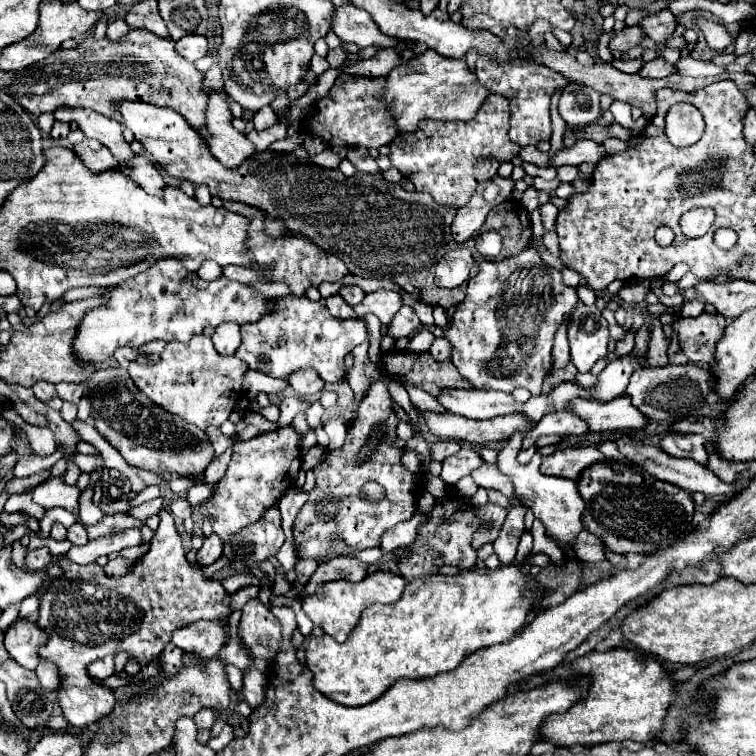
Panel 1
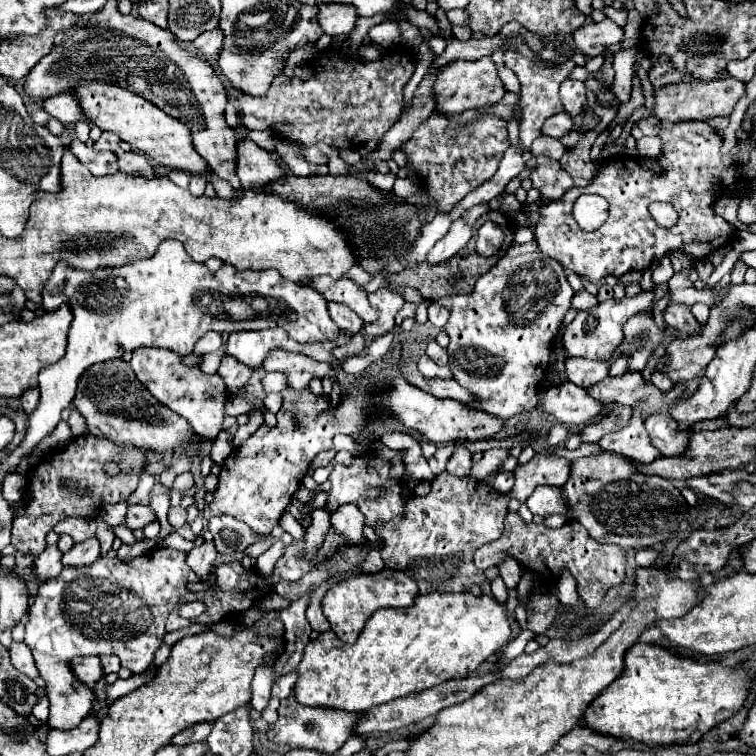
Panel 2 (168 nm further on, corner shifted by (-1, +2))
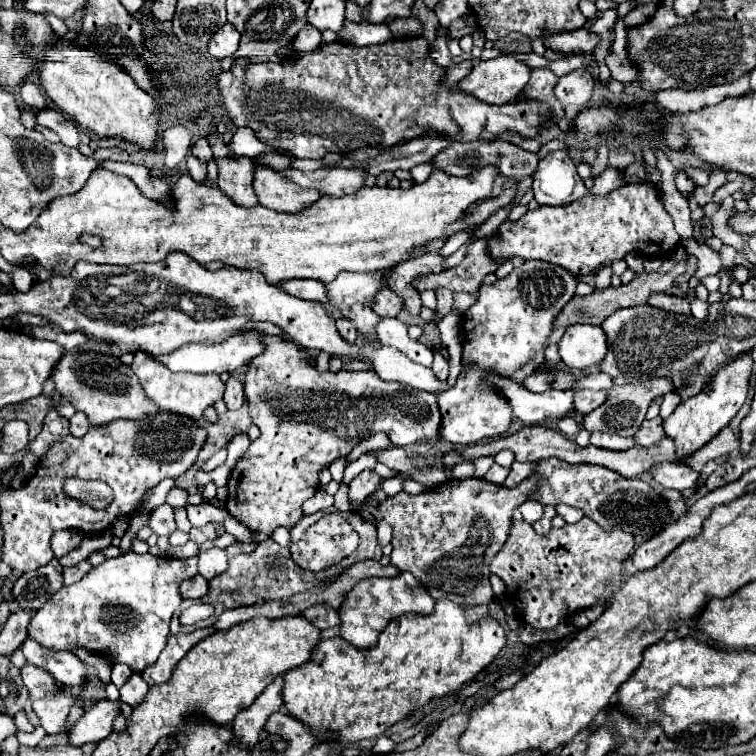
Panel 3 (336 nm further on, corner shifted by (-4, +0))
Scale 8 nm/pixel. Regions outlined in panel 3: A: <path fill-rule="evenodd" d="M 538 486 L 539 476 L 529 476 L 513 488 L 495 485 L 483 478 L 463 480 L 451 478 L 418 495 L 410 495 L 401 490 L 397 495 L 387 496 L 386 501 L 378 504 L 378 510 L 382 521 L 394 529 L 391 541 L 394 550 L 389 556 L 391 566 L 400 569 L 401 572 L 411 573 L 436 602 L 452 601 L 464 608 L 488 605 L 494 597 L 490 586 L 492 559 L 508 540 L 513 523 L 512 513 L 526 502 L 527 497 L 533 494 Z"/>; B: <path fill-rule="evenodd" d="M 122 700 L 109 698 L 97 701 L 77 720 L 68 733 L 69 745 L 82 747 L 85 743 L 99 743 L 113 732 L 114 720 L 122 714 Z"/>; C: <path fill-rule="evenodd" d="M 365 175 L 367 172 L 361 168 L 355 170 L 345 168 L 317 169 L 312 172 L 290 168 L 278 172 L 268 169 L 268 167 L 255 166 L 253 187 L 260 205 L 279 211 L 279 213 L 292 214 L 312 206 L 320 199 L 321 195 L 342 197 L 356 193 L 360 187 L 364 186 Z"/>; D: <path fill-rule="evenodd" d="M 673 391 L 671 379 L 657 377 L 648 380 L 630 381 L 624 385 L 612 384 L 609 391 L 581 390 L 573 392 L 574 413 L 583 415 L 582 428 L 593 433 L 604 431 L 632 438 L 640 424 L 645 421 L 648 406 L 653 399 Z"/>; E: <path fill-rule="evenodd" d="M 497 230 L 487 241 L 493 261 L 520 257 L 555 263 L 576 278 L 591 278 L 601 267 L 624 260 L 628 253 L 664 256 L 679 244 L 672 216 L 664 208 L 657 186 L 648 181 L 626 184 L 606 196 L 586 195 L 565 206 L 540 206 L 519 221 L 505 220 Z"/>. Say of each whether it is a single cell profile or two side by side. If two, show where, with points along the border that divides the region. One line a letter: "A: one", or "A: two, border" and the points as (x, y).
A: one
B: one
C: two, border (280, 173), (304, 188), (315, 188), (321, 194)
D: two, border (607, 391), (603, 401), (593, 410), (583, 415)
E: one

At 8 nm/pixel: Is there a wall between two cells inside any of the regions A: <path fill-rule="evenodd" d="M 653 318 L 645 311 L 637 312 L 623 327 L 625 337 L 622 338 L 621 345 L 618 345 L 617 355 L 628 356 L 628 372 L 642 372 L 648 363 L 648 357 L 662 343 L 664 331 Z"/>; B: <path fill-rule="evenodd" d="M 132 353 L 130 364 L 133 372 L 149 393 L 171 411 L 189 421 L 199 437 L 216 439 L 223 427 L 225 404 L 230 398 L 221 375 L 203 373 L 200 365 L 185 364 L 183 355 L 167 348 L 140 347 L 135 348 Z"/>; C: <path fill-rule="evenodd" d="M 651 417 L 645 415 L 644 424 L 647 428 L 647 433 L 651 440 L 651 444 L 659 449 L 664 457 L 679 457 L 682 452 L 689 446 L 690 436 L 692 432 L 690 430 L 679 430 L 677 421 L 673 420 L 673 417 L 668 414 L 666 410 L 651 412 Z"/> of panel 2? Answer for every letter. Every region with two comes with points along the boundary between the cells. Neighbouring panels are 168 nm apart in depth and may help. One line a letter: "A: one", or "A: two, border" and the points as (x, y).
A: one
B: one
C: one

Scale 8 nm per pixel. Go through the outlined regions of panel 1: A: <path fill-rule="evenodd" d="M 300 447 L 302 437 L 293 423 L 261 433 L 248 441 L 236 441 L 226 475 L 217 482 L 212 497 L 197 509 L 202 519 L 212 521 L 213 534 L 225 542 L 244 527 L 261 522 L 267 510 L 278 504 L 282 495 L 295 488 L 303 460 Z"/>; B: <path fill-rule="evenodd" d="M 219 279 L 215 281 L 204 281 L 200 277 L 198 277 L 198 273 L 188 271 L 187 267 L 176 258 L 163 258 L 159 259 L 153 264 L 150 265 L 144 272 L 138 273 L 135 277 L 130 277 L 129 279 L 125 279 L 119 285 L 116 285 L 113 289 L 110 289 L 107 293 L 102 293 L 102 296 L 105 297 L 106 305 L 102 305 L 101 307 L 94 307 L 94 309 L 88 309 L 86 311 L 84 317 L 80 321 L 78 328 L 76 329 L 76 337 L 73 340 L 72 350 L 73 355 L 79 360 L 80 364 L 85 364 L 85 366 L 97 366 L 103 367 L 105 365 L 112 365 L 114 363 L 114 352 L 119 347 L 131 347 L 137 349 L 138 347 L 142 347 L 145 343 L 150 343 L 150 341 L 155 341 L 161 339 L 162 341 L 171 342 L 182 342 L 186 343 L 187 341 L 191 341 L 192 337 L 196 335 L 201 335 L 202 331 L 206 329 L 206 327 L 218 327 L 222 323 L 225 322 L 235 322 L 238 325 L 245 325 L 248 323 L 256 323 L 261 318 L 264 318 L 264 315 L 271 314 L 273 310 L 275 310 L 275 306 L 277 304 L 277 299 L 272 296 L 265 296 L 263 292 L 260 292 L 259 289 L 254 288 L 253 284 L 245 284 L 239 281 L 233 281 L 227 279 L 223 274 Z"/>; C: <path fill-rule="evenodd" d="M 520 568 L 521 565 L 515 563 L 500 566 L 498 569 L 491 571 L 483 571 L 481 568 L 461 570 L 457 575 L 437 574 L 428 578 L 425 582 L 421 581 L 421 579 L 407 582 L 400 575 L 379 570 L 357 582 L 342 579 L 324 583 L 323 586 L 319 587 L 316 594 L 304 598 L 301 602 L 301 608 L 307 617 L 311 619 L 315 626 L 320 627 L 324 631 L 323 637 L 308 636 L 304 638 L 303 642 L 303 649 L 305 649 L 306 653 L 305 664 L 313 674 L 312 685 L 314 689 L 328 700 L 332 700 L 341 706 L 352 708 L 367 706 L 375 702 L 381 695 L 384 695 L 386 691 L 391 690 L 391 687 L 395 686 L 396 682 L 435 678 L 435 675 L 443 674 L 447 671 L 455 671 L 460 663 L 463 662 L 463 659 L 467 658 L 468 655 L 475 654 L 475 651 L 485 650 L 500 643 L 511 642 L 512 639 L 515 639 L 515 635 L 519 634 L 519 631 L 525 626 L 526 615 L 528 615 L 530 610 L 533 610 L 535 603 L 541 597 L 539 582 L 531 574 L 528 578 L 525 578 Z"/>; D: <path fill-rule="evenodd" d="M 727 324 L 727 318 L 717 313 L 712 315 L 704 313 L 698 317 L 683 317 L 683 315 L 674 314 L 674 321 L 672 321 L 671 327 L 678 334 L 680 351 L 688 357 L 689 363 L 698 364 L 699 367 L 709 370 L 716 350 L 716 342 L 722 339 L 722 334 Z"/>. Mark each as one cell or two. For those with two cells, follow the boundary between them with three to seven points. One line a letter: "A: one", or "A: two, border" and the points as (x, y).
A: one
B: one
C: two, border (407, 582), (395, 603), (369, 605), (342, 642), (336, 641), (329, 634), (324, 634)
D: one

